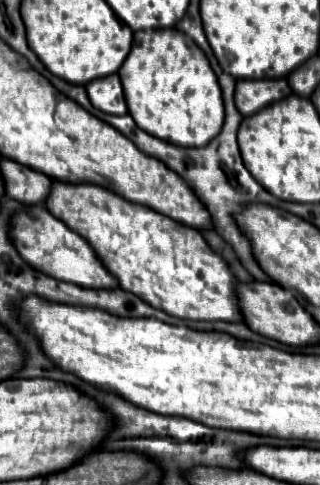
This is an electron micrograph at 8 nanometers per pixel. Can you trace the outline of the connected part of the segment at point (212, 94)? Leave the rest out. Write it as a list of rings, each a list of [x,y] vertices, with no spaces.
[[[178,29],[134,33],[134,47],[118,71],[128,113],[146,133],[180,147],[204,147],[222,131],[224,101],[202,49]]]

